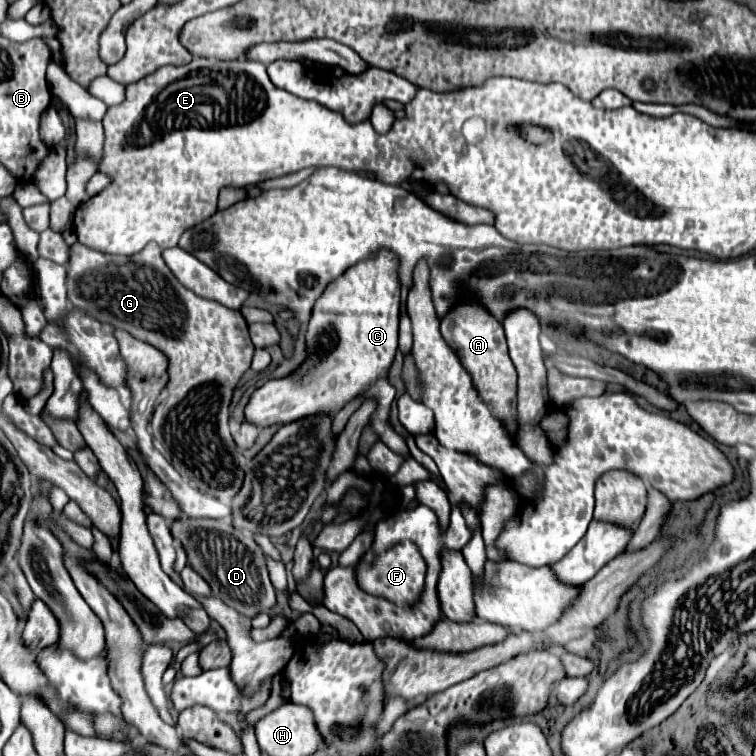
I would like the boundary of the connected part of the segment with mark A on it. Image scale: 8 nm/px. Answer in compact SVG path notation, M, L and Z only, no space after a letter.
M458 304L450 316L444 316L440 320L440 332L446 344L458 352L458 358L462 360L466 372L474 376L474 386L478 388L478 396L494 408L494 414L498 420L506 420L506 428L510 432L518 430L518 418L516 418L516 368L508 356L506 337L502 324L490 316L490 312L482 312L478 304Z

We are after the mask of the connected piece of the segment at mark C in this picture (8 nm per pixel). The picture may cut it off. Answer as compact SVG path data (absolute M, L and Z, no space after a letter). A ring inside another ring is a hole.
M378 252L374 260L362 260L362 264L354 264L354 268L346 270L338 280L332 280L322 296L314 304L314 312L306 332L306 362L286 378L268 380L264 386L252 392L248 404L244 406L244 420L254 424L256 428L266 428L272 424L286 424L310 414L328 412L336 414L346 402L354 396L364 394L364 398L374 396L378 400L378 410L372 416L372 426L378 432L380 440L388 444L400 456L408 456L406 440L396 434L388 426L388 410L394 400L394 386L388 382L388 368L394 360L398 348L398 316L400 316L400 284L398 284L398 260L394 260L394 252Z

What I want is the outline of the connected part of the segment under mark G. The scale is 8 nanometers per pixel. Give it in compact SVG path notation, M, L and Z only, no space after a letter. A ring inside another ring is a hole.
M80 242L72 244L66 276L68 302L74 304L74 308L82 308L98 322L126 330L134 338L156 346L168 358L168 398L154 408L150 422L156 448L180 472L186 484L228 504L232 496L242 488L246 466L246 458L238 454L238 448L228 430L228 406L236 382L250 368L254 344L248 336L248 324L240 310L230 310L220 302L200 298L184 288L164 264L160 252L162 250L158 248L158 244L148 244L134 256L112 256L96 252Z

